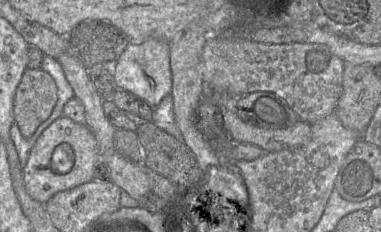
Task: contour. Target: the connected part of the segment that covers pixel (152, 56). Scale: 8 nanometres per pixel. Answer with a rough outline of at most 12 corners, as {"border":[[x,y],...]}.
{"border":[[128,43],[117,89],[152,108],[171,96],[170,43]]}

